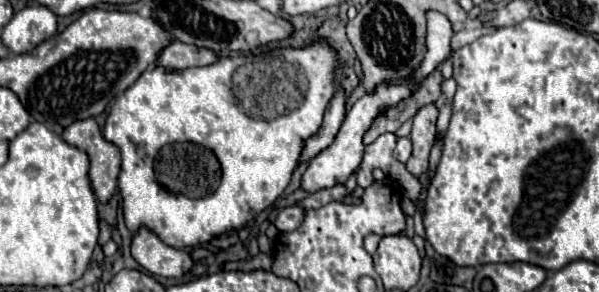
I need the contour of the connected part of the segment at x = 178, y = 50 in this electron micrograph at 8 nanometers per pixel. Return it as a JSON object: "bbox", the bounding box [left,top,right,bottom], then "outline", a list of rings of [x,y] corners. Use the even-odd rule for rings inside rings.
{"bbox":[157,41,215,69],"outline":[[[171,41],[159,53],[157,63],[165,69],[187,69],[195,65],[211,65],[215,59],[215,53],[209,49],[199,49],[195,45],[187,45],[181,41]]]}

